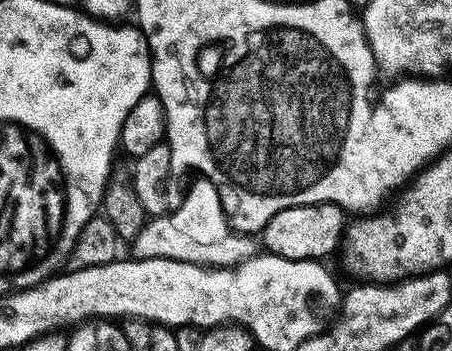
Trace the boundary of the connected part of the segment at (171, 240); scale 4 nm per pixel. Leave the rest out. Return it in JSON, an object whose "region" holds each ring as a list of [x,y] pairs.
{"region":[[[205,178],[193,179],[183,201],[176,209],[154,216],[144,224],[141,233],[132,240],[132,254],[142,259],[185,261],[189,264],[235,267],[257,253],[257,243],[250,234],[237,232],[227,220],[216,186]]]}

